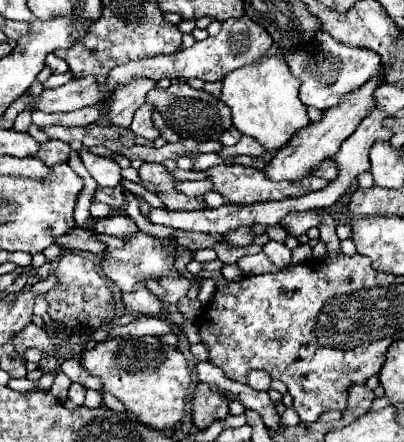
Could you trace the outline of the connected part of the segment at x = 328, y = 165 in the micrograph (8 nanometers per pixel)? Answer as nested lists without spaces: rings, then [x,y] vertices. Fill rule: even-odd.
[[[330,158],[330,160],[324,160],[324,162],[314,170],[314,176],[326,178],[326,180],[336,178],[336,174],[334,174],[334,160],[332,160],[332,158]]]

